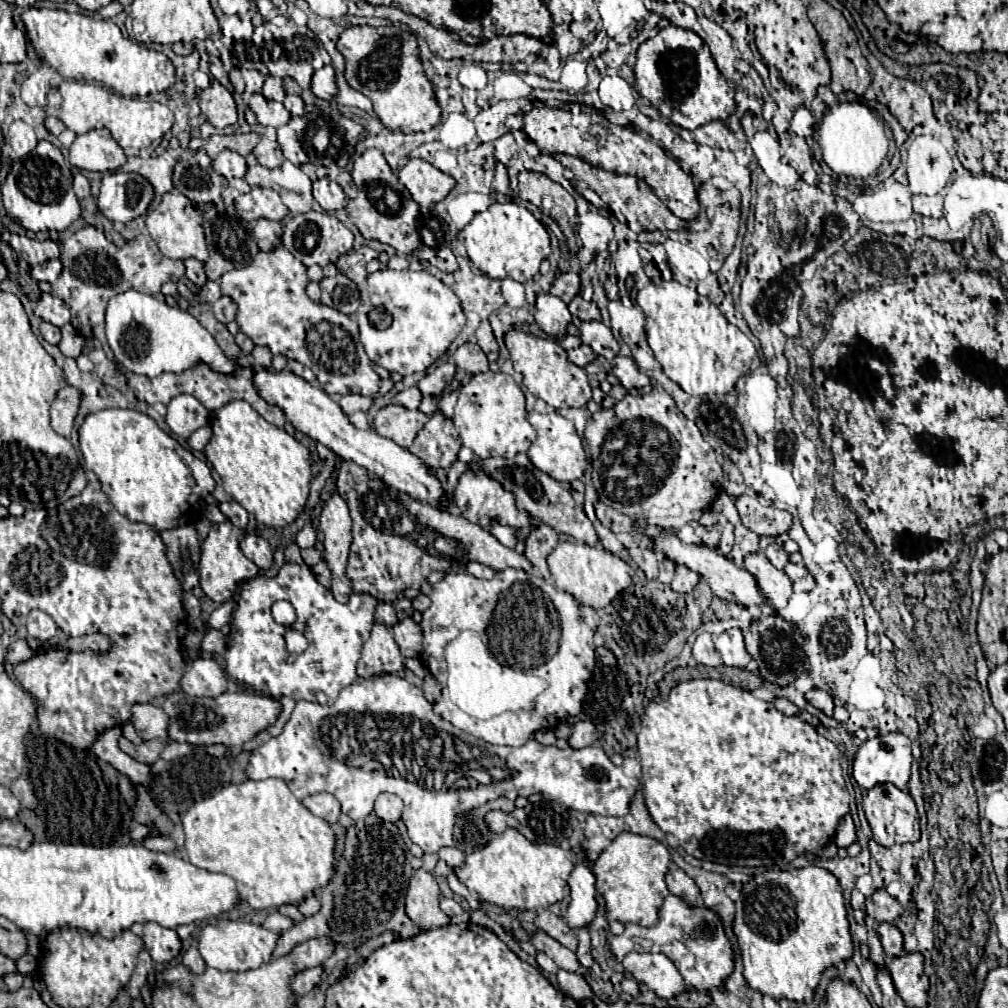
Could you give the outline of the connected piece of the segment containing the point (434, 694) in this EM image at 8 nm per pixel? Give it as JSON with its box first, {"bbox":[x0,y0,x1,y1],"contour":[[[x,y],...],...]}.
{"bbox":[423,674,441,704],"contour":[[[427,674],[425,678],[423,678],[423,692],[425,692],[425,698],[433,704],[433,702],[437,702],[439,698],[441,698],[441,686],[439,686],[439,682],[431,676],[431,674]]]}

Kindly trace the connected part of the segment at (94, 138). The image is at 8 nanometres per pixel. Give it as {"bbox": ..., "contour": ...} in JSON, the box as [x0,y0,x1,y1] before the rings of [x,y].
{"bbox":[69,128,127,172],"contour":[[[101,128],[77,136],[69,148],[69,160],[81,170],[111,172],[119,170],[127,162],[127,156],[123,148],[113,140],[111,132],[107,128]]]}

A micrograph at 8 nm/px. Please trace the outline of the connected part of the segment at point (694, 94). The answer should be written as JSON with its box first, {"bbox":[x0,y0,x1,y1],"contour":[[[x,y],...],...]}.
{"bbox":[635,26,735,130],"contour":[[[667,26],[637,50],[635,90],[655,108],[667,108],[667,118],[681,128],[695,130],[713,120],[727,120],[735,112],[735,88],[717,70],[707,44],[691,30]]]}

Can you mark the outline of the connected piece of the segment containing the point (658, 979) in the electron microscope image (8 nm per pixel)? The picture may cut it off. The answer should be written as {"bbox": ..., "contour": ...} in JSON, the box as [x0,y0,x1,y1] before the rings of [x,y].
{"bbox":[623,952,685,1000],"contour":[[[631,952],[625,956],[623,966],[637,982],[645,984],[659,998],[669,1000],[685,990],[683,976],[665,954]]]}

